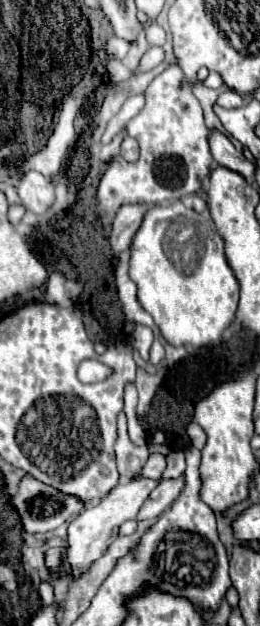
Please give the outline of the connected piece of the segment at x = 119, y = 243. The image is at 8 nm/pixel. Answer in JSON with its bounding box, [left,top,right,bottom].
[109,205,147,257]

